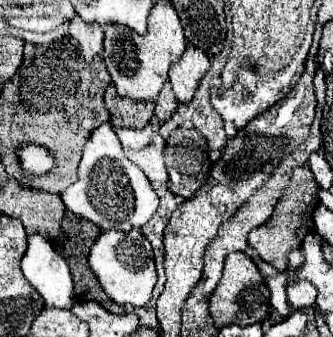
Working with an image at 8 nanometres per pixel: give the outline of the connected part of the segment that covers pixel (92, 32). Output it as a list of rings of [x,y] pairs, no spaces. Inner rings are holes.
[[[74,16],[70,20],[70,36],[78,42],[78,48],[82,50],[82,56],[86,58],[86,62],[90,64],[94,60],[94,56],[98,56],[102,52],[102,28],[94,26],[88,28],[78,16]]]

